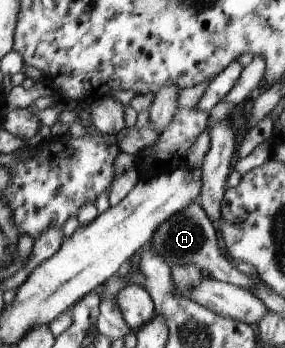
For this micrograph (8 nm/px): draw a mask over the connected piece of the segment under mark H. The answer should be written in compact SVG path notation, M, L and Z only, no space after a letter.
M193 201L193 203L189 203L189 205L185 205L185 209L181 209L179 213L175 213L169 217L169 219L165 219L157 229L155 229L155 233L153 233L149 245L153 247L153 251L155 251L155 255L157 257L161 257L165 263L169 267L173 264L175 265L195 265L197 269L204 276L209 276L215 278L216 280L230 283L231 285L236 285L237 287L241 287L241 289L249 290L251 293L251 289L253 289L253 285L255 283L259 283L259 279L257 276L245 276L242 272L239 272L237 268L235 268L234 262L223 252L222 247L219 245L217 241L218 237L215 235L215 231L207 218L207 214L203 212L203 209Z

